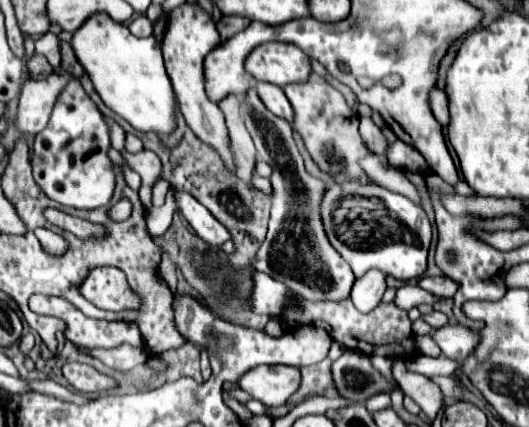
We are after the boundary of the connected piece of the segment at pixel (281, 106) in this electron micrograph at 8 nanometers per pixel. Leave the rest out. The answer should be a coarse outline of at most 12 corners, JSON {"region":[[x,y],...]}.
{"region":[[257,84],[263,104],[277,116],[293,122],[293,110],[279,86]]}

